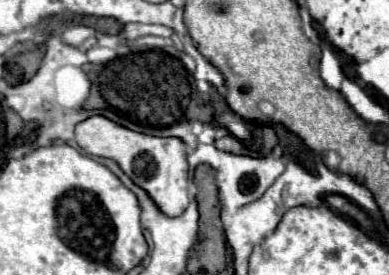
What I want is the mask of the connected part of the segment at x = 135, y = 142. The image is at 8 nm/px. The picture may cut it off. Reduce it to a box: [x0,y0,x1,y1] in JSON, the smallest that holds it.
[75,116,189,216]

